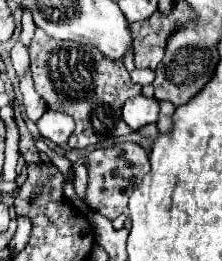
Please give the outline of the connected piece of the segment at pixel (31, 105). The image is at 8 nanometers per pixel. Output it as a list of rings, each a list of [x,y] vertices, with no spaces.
[[[26,74],[24,78],[20,78],[20,92],[24,96],[24,108],[26,108],[26,116],[36,122],[48,108],[46,102],[38,96],[38,92],[32,86],[32,76]]]

